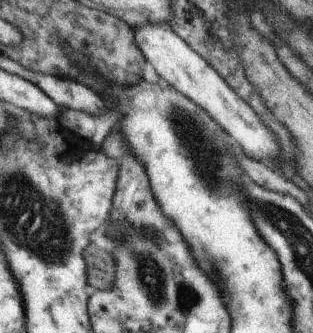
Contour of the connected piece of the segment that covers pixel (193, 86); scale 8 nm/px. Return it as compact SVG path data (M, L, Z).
M161 22L139 26L135 35L138 46L159 77L207 110L223 127L223 131L227 131L227 135L231 135L231 139L239 143L239 147L245 153L257 157L259 161L273 159L277 155L279 149L277 149L275 137L263 127L263 123L249 109L249 105L245 105L216 69L211 64L209 65L209 62L205 61L197 51L193 51L191 45L187 45L187 41L173 31L168 24Z

